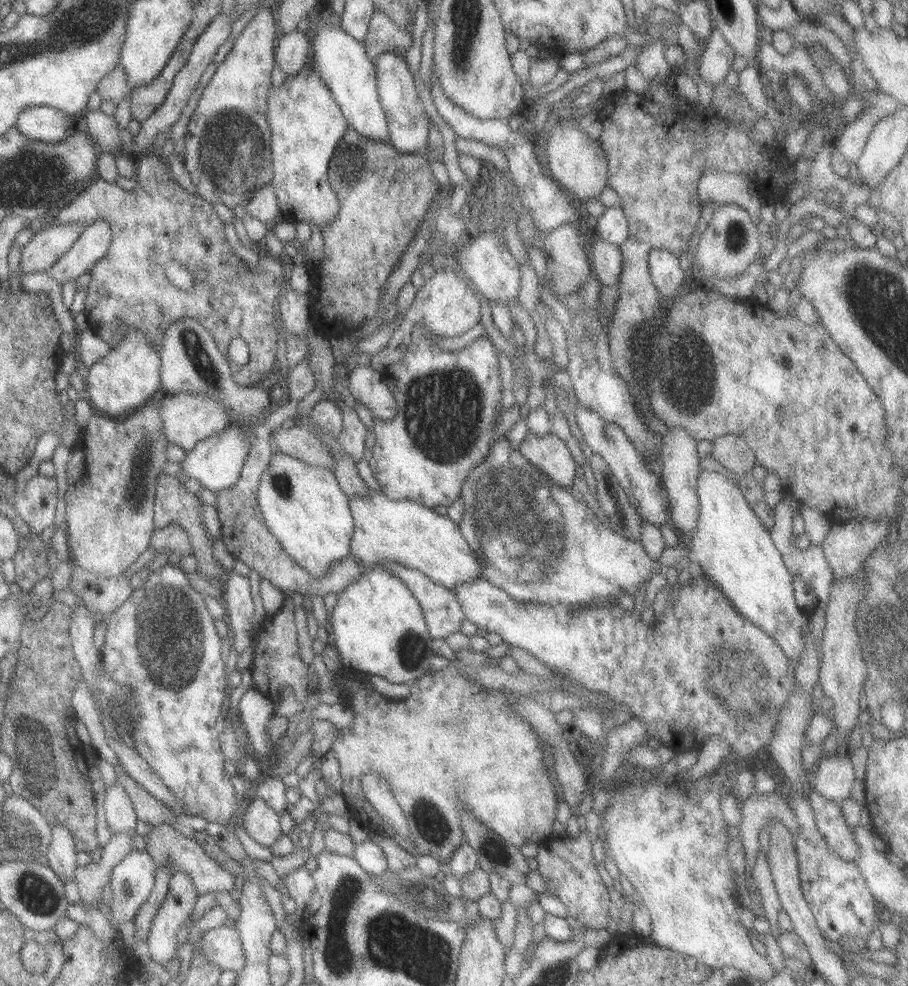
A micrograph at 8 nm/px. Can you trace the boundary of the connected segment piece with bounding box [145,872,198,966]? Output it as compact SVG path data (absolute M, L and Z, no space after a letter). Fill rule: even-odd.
M176 872L175 875L171 875L165 898L151 920L148 936L145 941L147 954L149 954L151 962L167 966L168 962L174 958L177 931L181 928L182 924L188 920L189 916L191 916L197 898L195 887L193 887L193 883L189 881L187 875L182 872Z

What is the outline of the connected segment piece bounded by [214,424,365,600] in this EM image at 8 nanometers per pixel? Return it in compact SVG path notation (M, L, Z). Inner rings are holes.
M258 424L258 426L259 428L255 428L255 440L259 440L259 460L257 460L253 450L247 451L235 485L215 493L214 508L220 522L220 536L217 540L223 542L226 552L233 560L243 562L249 569L255 570L261 579L265 579L284 594L297 593L309 596L309 593L316 593L331 600L344 588L357 582L357 579L364 572L365 566L354 558L347 557L345 560L333 562L321 578L311 578L298 564L291 560L291 557L281 549L279 542L267 531L257 504L256 492L260 474L267 469L267 463L269 463L274 447L271 443L271 435L267 436L267 428L263 428L264 424Z

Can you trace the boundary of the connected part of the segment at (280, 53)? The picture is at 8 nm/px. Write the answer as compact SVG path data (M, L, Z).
M294 29L277 40L273 60L281 72L291 77L300 72L309 62L310 52L307 31L306 34L303 34Z

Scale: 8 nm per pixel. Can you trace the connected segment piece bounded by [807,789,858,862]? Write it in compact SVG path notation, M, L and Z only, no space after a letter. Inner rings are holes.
M810 789L807 790L807 796L814 814L814 823L827 848L835 856L854 862L858 848L851 829L843 820L838 803L822 798L815 791L810 791Z

